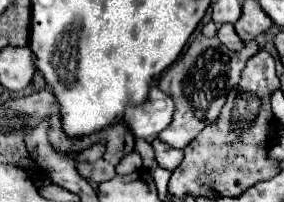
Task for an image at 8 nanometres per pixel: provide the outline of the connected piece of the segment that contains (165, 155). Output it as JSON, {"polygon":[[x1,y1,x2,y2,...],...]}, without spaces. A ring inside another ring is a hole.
{"polygon":[[157,138,151,142,151,146,153,146,153,150,155,150,155,160,157,160,157,164,159,164,161,168,173,172,173,170,181,164,181,160,183,160,183,152,181,152,181,150,175,150,175,148,167,146,165,142,161,142,161,140,157,140]]}

